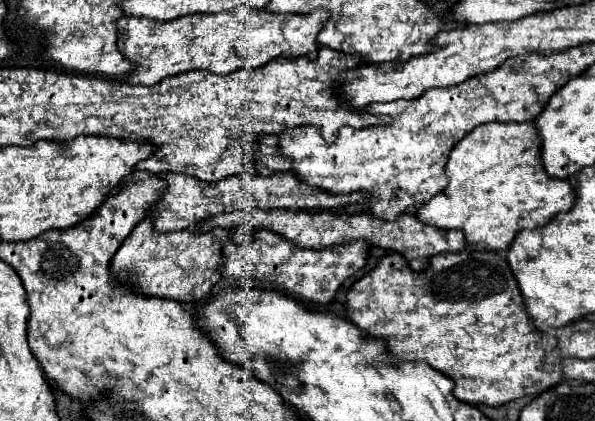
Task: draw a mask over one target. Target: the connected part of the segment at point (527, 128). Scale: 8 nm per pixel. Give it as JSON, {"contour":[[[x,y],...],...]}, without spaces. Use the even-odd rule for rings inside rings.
{"contour":[[[530,122],[526,124],[482,124],[476,126],[468,136],[464,136],[454,148],[452,158],[446,164],[448,186],[438,192],[432,200],[422,204],[418,210],[418,220],[436,226],[440,230],[462,230],[466,246],[472,250],[486,250],[506,254],[514,236],[522,230],[534,230],[550,222],[558,212],[568,212],[574,202],[574,190],[568,180],[550,180],[540,162],[540,140]]]}

